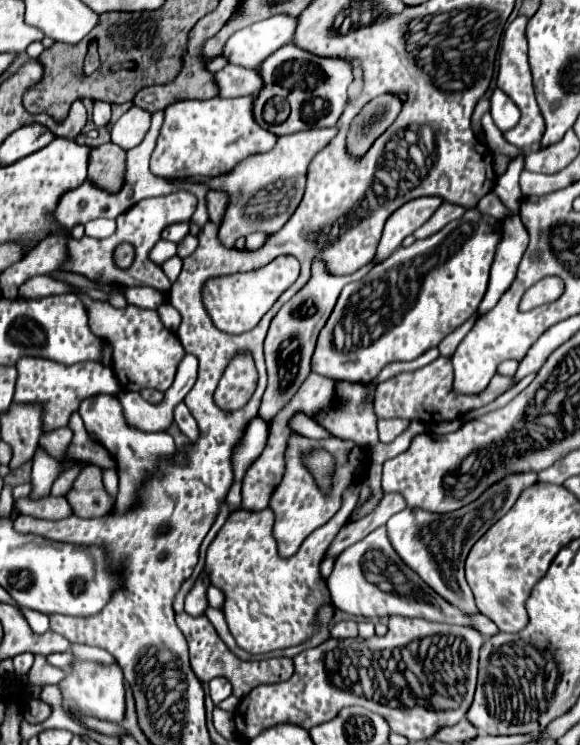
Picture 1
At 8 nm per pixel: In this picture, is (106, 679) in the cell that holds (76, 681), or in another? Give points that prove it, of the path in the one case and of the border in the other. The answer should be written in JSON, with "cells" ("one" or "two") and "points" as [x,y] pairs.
{"cells":"one","points":[[74,683]]}

